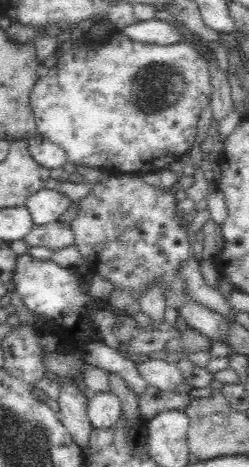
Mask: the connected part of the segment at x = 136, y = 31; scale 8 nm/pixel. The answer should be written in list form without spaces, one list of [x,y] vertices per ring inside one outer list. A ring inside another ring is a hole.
[[[155,18],[136,21],[134,24],[125,26],[120,31],[123,31],[130,40],[138,40],[150,44],[169,45],[181,40],[180,33],[174,24]]]

